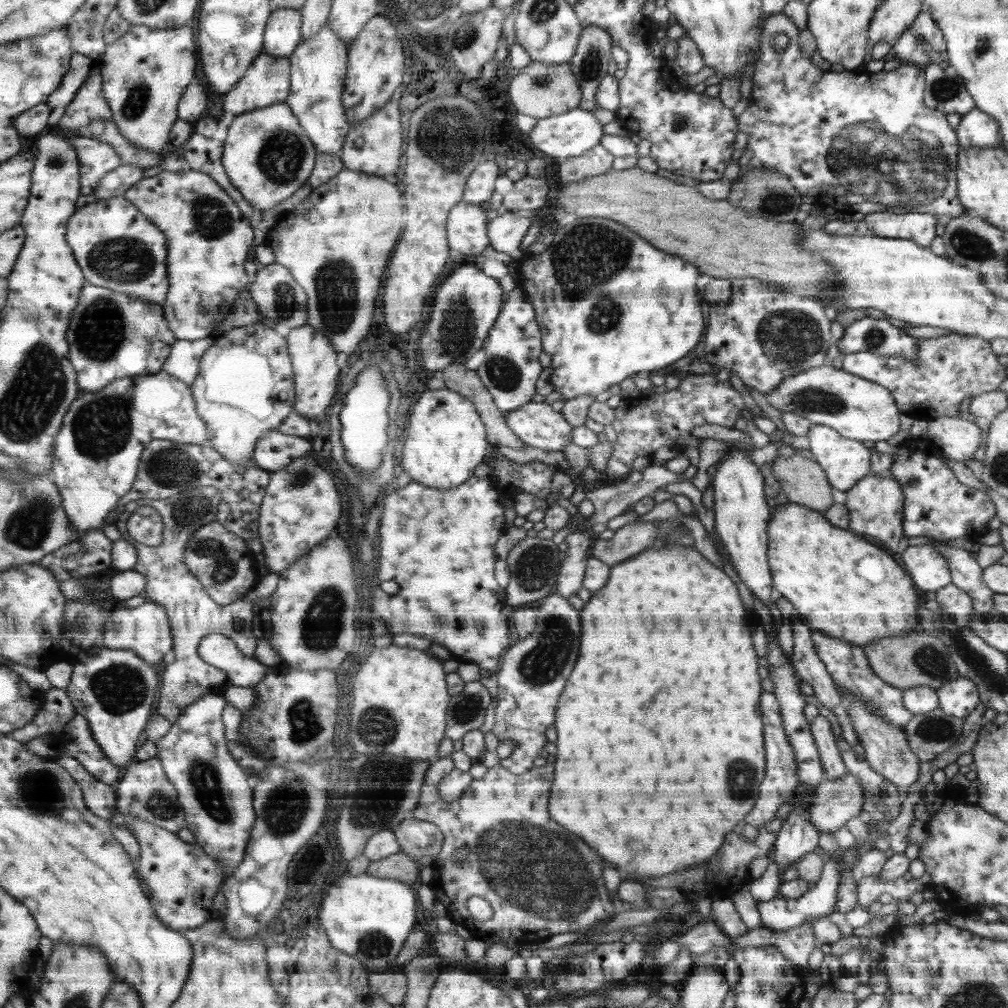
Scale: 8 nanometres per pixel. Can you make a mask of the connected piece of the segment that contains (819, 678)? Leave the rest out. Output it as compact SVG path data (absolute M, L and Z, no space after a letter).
M793 610L789 619L793 630L793 653L791 662L798 676L804 682L812 686L814 696L828 710L842 703L842 698L833 683L829 671L825 669L825 663L818 658L813 642L813 630L805 625L801 616Z

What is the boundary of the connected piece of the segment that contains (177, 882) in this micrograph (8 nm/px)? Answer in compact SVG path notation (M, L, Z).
M116 812L110 821L114 822L116 827L129 828L137 838L141 847L136 865L138 880L143 880L146 884L149 893L152 894L149 898L155 913L167 927L184 932L212 920L206 912L210 908L212 898L224 882L221 864L216 858L206 854L204 847L198 846L196 842L190 844L178 838L177 833L152 826L138 818L130 818Z

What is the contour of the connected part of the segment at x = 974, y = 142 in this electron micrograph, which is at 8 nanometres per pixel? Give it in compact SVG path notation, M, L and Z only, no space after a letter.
M974 107L962 115L960 124L955 128L960 150L977 146L978 148L1001 146L1001 130L996 118Z

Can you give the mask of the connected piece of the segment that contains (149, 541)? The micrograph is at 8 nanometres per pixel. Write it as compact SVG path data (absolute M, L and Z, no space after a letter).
M150 506L138 507L127 522L131 541L150 547L158 547L163 541L159 517Z

